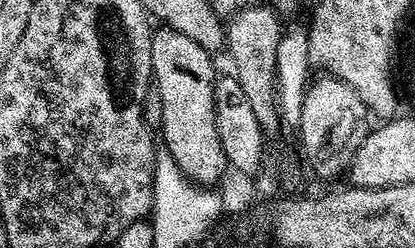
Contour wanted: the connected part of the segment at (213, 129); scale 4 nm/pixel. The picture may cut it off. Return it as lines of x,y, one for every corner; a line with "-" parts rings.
166,26
159,28
153,32
151,66
153,67
152,83
163,100
163,120
159,132
160,135
165,135
164,147
173,155
179,170
183,170
188,180
202,186
216,185
216,180
227,172
227,161
223,152
223,142
219,140
219,126
217,125
215,84
219,72
218,69
213,69
214,57
199,42
192,41
179,30

